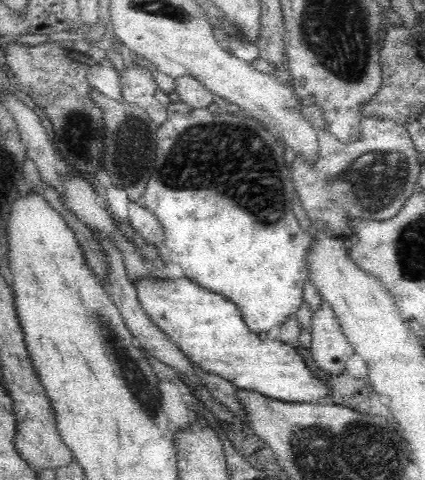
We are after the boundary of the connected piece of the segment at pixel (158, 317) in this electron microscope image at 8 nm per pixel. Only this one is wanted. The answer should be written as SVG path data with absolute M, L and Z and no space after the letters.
M185 276L175 279L142 278L133 282L139 304L151 318L151 322L169 339L173 340L178 348L190 359L190 361L203 371L219 375L230 381L241 390L251 390L266 395L267 398L277 399L287 403L316 403L321 402L327 395L327 385L304 362L304 358L286 342L271 339L267 336L256 334L249 330L239 311L239 308L227 298L213 293Z

